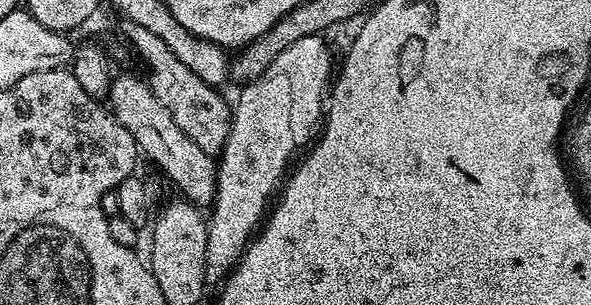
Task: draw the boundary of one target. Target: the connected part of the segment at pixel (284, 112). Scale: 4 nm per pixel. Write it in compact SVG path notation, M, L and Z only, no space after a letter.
M307 35L293 42L267 66L267 70L255 80L248 81L236 102L234 101L228 138L217 162L216 194L207 220L207 244L204 246L204 280L208 289L216 289L236 268L255 229L266 213L270 198L278 189L285 168L297 146L306 142L309 134L314 135L320 125L329 85L335 64L331 62L331 52L320 35Z

